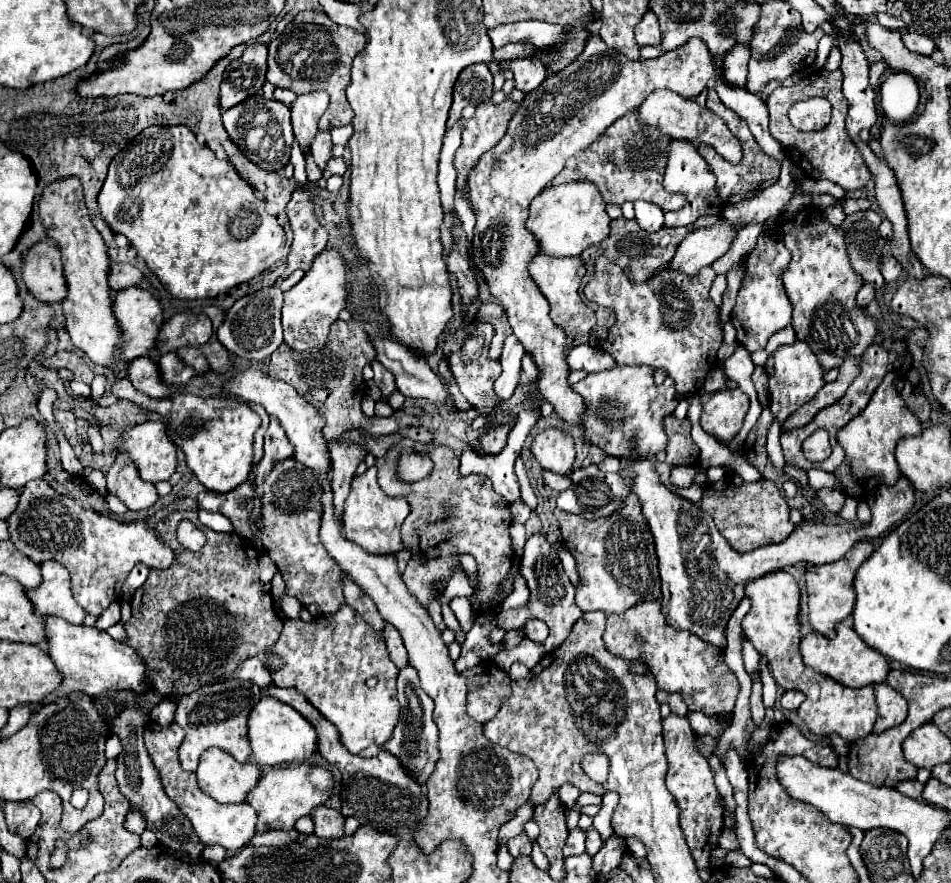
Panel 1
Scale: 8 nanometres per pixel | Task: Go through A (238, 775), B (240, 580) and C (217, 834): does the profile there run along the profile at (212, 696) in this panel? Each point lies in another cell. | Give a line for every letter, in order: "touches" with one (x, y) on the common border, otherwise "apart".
A: touches (225, 752)
B: touches (204, 685)
C: touches (185, 770)

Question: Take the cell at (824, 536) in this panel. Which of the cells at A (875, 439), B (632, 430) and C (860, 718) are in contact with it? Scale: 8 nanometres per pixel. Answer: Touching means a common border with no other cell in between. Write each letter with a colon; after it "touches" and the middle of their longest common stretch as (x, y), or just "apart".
A: touches (882, 485)
B: touches (635, 457)
C: touches (758, 578)

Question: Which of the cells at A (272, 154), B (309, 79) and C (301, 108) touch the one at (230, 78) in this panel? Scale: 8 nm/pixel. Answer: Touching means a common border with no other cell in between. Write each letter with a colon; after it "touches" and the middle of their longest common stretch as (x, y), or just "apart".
A: touches (241, 102)
B: touches (266, 63)
C: apart

